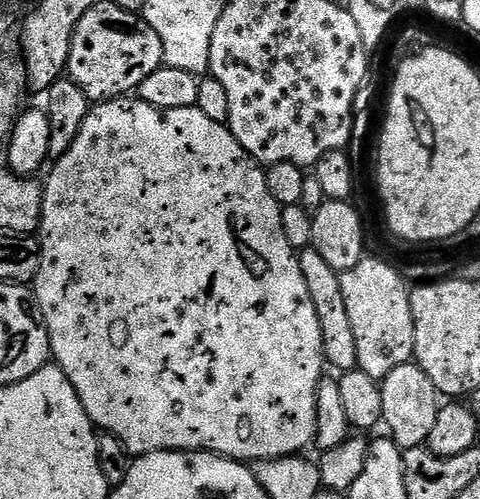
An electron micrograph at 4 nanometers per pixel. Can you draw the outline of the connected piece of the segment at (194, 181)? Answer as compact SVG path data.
M123 97L123 98L120 98L120 99L107 99L107 100L105 100L105 101L98 101L98 102L95 102L95 103L94 103L94 104L93 104L93 106L91 106L91 108L90 108L90 112L89 112L89 113L88 113L88 117L84 117L84 125L80 125L80 133L79 133L79 134L78 134L78 136L77 136L77 137L76 137L76 141L72 141L72 145L71 145L71 146L70 146L70 148L69 148L69 149L68 149L68 150L66 150L66 152L64 152L64 153L63 153L63 155L59 155L59 156L57 156L57 158L55 158L55 159L54 159L54 160L53 160L53 163L52 163L52 166L51 166L51 167L50 167L50 168L49 168L49 171L50 171L50 170L51 170L51 171L50 171L50 176L48 176L48 177L47 177L47 179L44 179L44 186L43 186L43 188L42 188L42 222L41 222L41 223L39 223L39 224L38 224L38 229L37 229L37 234L38 234L38 235L39 235L39 236L40 236L40 265L39 265L39 266L38 266L38 272L36 272L36 273L35 273L35 274L34 274L34 278L33 278L33 280L32 280L32 290L33 290L33 293L34 293L34 302L35 302L35 304L36 304L36 307L37 307L37 310L38 310L38 311L39 311L39 312L40 312L40 318L41 318L41 320L42 320L42 322L43 322L43 323L45 323L45 324L46 324L46 332L47 332L47 333L48 333L48 337L49 337L49 338L50 338L50 353L51 353L51 356L52 356L52 359L53 359L53 362L54 362L54 363L55 363L55 364L56 364L56 366L57 366L57 367L59 367L59 368L60 368L60 369L61 369L61 370L62 370L62 372L64 372L64 374L65 374L65 375L66 375L66 376L67 376L67 377L68 377L68 381L72 381L72 389L76 389L76 393L77 393L77 394L78 394L78 396L79 396L79 397L80 397L80 401L81 401L81 402L82 402L82 404L83 404L83 405L84 405L84 409L85 409L85 410L86 410L86 412L87 412L87 413L88 413L88 417L89 417L89 418L90 418L90 420L91 420L91 421L92 421L92 422L93 422L93 423L94 423L94 425L95 425L95 428L97 428L97 430L98 430L98 431L99 431L99 432L102 432L102 433L105 433L105 434L107 434L107 435L115 435L115 436L116 436L116 438L118 438L118 439L119 439L119 441L121 441L121 443L122 443L122 446L123 446L123 447L125 447L125 449L126 449L126 453L127 453L127 455L129 455L129 456L131 456L131 457L137 457L137 456L139 456L139 455L147 455L147 454L148 454L148 453L156 453L156 452L157 452L157 451L209 451L209 452L211 452L211 453L213 453L213 454L215 454L215 455L224 455L224 456L226 456L226 458L228 458L228 459L236 459L236 460L239 460L239 461L257 461L257 460L260 460L260 459L279 459L279 458L280 458L280 457L284 457L284 456L285 456L285 455L296 455L296 454L299 454L299 453L302 453L302 452L305 452L305 450L304 450L304 449L305 449L305 447L306 447L306 446L307 446L307 447L308 447L308 448L309 448L309 447L310 447L310 446L311 446L311 444L313 444L313 442L314 442L314 434L315 434L315 433L316 433L316 389L317 389L317 388L318 388L318 386L319 386L319 385L320 385L320 381L321 381L321 380L322 380L322 378L323 378L323 377L324 377L324 371L322 371L322 367L323 367L323 368L325 368L325 367L326 367L326 366L327 366L327 362L326 362L326 354L325 354L325 353L324 353L324 337L320 337L320 317L316 317L316 305L312 305L312 296L311 296L311 295L310 295L310 294L308 294L308 285L307 285L307 283L305 283L305 282L304 282L304 273L300 273L300 261L299 261L299 260L298 260L298 251L297 251L297 250L296 250L296 248L294 248L294 247L293 247L293 246L292 246L292 245L288 245L288 237L284 237L284 221L283 221L283 220L282 220L282 208L283 208L283 206L282 206L282 204L281 204L281 203L278 203L278 202L277 202L277 201L276 201L276 197L272 197L272 192L271 192L271 191L269 191L269 190L268 190L268 181L267 181L267 180L266 180L266 173L265 173L265 170L264 170L264 167L263 167L263 164L261 164L261 163L257 163L257 161L255 161L255 160L254 160L254 159L253 159L253 158L252 158L252 157L251 157L251 156L250 156L250 155L249 155L249 154L248 154L248 153L247 153L247 152L246 152L246 150L244 150L244 148L243 148L243 147L242 147L242 146L241 146L241 145L240 145L240 141L236 141L236 137L235 137L235 136L234 136L234 135L233 135L233 133L232 133L232 132L231 132L231 131L230 131L230 128L229 128L229 126L227 126L227 124L225 124L225 123L217 123L217 122L216 122L216 121L212 121L212 117L208 117L208 116L207 116L207 115L206 115L206 114L205 114L205 113L200 113L200 109L199 109L199 108L198 108L198 107L189 107L189 108L188 108L188 109L156 109L156 105L148 105L148 104L147 104L147 103L146 103L146 102L144 102L144 101L143 101L143 99L139 99L139 98L137 98L137 97Z

